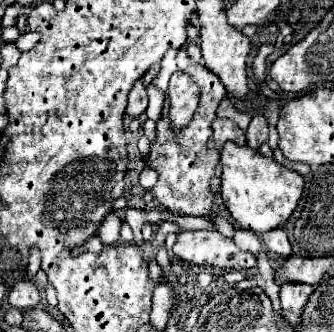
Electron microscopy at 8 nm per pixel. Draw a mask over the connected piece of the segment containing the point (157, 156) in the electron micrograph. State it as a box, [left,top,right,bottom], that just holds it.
[143,48,227,218]

